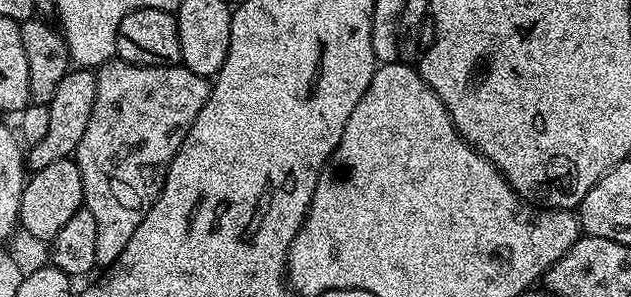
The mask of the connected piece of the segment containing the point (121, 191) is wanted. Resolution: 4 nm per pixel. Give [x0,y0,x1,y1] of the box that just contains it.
[73,60,212,268]

